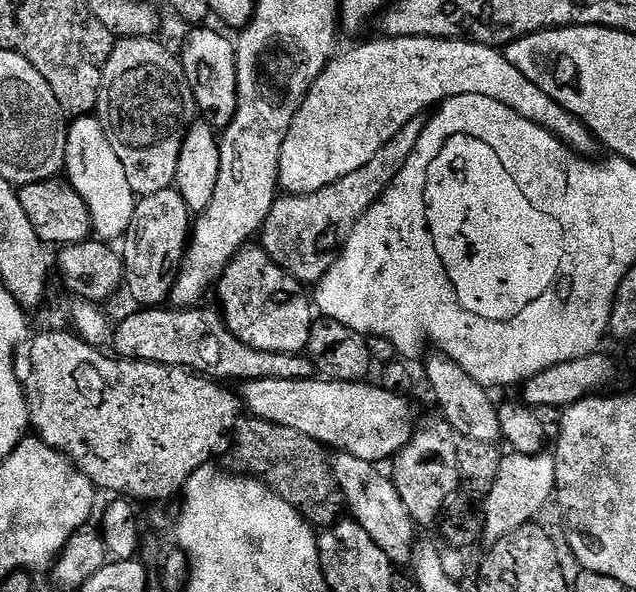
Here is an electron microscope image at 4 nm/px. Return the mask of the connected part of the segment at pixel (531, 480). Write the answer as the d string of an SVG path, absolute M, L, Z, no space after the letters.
M542 452L536 456L523 456L508 453L499 463L497 481L493 483L493 492L482 503L483 538L488 543L500 542L515 530L522 530L552 501L555 492L555 456L551 452Z

